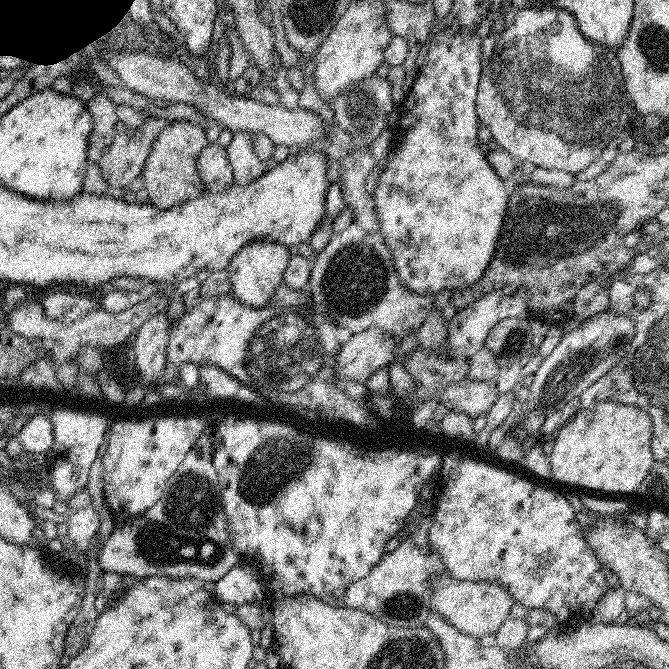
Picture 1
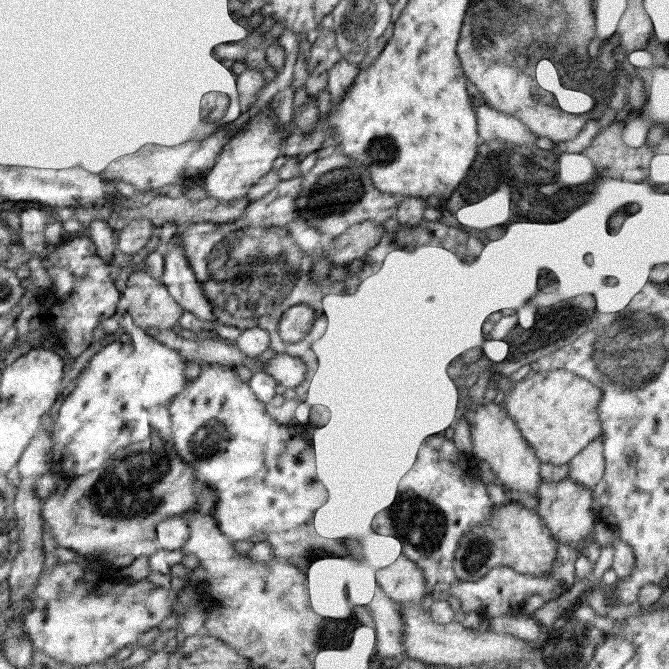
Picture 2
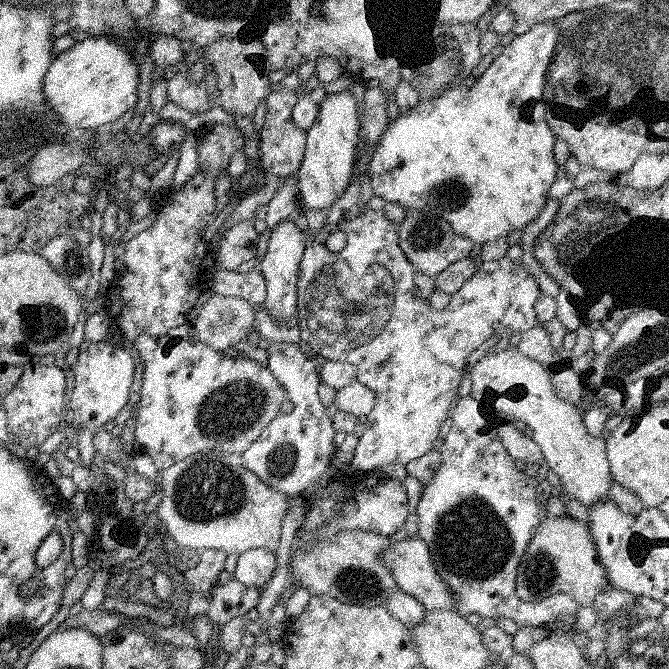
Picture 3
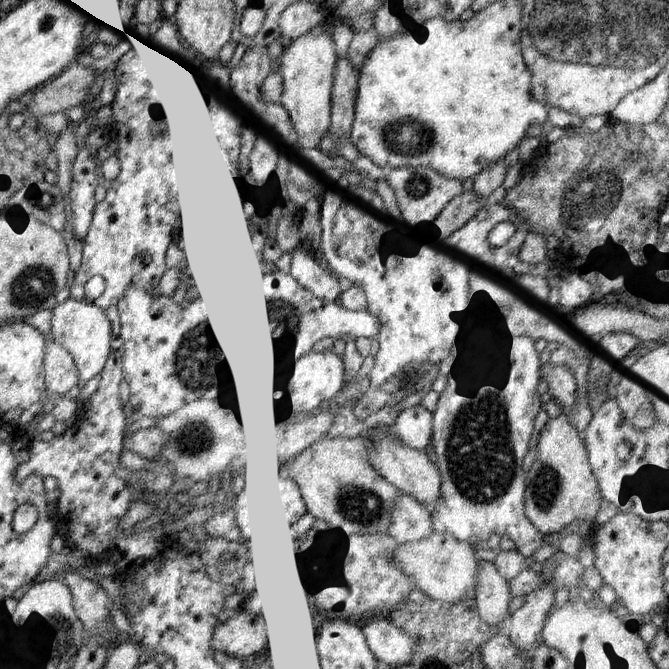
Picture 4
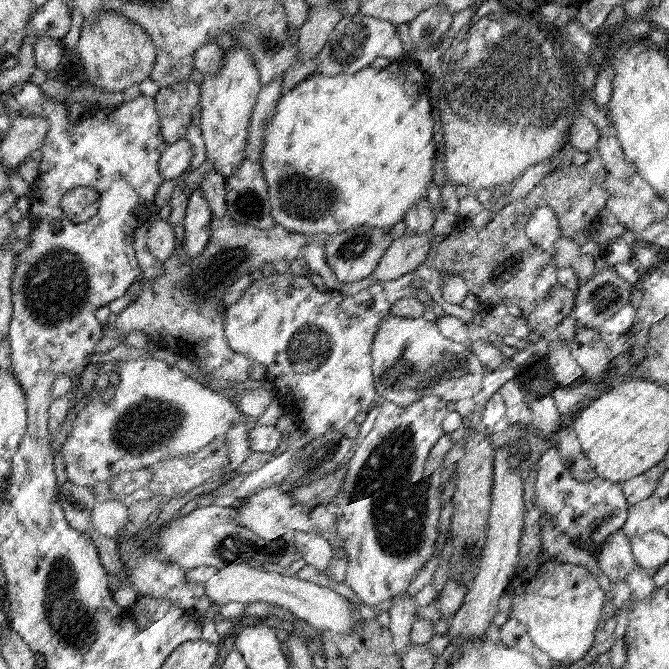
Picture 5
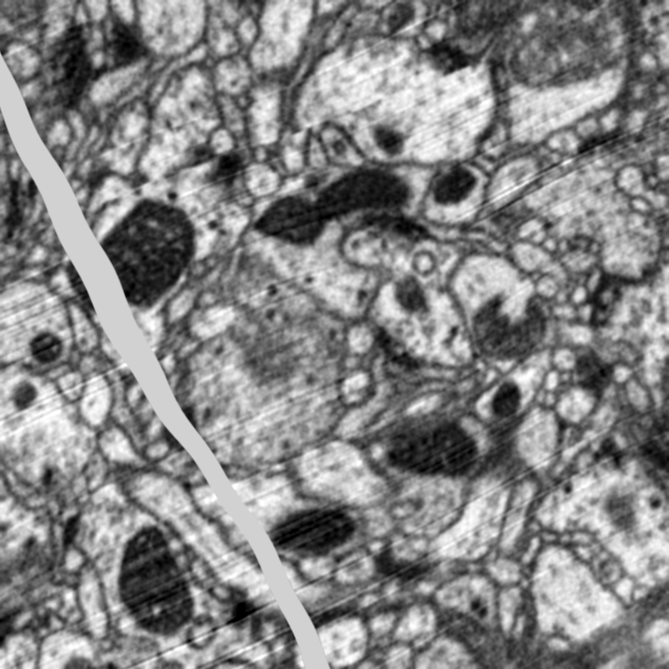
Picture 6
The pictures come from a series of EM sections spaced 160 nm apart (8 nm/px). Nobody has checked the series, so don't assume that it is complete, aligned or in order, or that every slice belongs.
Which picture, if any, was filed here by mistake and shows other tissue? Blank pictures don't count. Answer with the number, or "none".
none

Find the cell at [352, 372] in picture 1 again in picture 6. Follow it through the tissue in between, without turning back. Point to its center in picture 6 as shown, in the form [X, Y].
[515, 176]

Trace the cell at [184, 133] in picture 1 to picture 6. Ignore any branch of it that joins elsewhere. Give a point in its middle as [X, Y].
[171, 10]

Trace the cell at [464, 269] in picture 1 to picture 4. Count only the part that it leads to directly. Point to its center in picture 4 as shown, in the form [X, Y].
[457, 95]

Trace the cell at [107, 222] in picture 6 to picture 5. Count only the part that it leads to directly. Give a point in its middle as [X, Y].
[58, 599]

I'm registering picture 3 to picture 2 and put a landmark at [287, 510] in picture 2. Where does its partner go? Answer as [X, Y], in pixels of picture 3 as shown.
[353, 538]

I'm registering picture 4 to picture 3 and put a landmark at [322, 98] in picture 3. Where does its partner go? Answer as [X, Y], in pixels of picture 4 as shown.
[297, 61]

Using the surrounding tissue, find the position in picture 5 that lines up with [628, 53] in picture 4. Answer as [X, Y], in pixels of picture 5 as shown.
[541, 114]

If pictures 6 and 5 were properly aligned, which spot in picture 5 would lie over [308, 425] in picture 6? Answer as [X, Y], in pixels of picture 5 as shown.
[215, 464]

